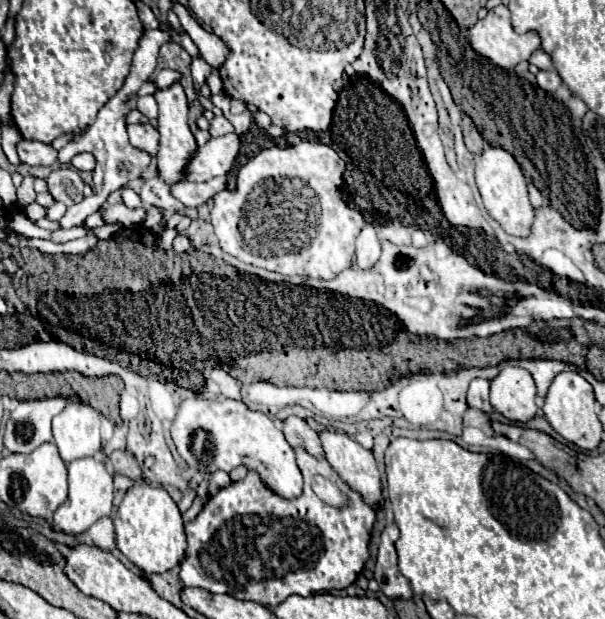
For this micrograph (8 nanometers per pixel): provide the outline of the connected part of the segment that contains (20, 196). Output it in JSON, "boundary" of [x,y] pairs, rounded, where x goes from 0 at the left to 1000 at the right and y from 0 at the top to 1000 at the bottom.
{"boundary":[[[43,284],[36,296],[28,304],[28,326],[36,333],[45,333],[53,328],[60,321],[60,310],[56,310],[55,304],[56,288],[50,288],[50,284]]]}

